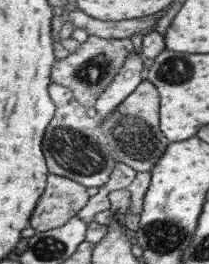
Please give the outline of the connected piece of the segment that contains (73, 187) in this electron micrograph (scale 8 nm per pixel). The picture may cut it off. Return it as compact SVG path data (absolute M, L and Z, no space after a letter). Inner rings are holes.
M49 174L44 194L40 195L35 211L32 213L28 226L35 231L47 231L58 228L68 222L69 218L76 217L77 212L82 210L89 201L88 190L79 182L74 182L66 177Z

